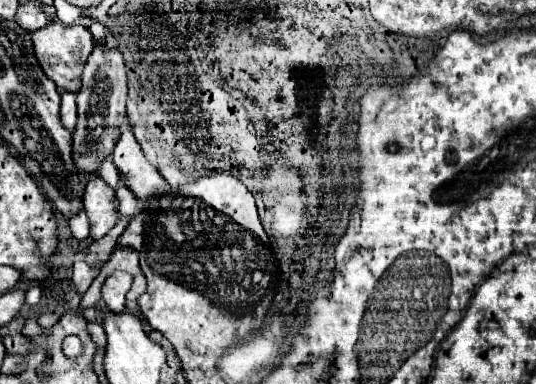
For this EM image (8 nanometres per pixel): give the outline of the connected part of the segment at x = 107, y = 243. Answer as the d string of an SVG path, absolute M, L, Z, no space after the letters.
M122 216L122 218L114 224L114 228L110 228L110 232L108 232L104 238L92 242L92 246L90 246L90 256L88 256L88 262L90 262L90 264L92 264L92 262L102 262L102 264L104 264L104 262L108 260L110 252L114 250L118 238L122 236L122 232L126 230L126 226L128 226L130 220L132 220L132 218Z

